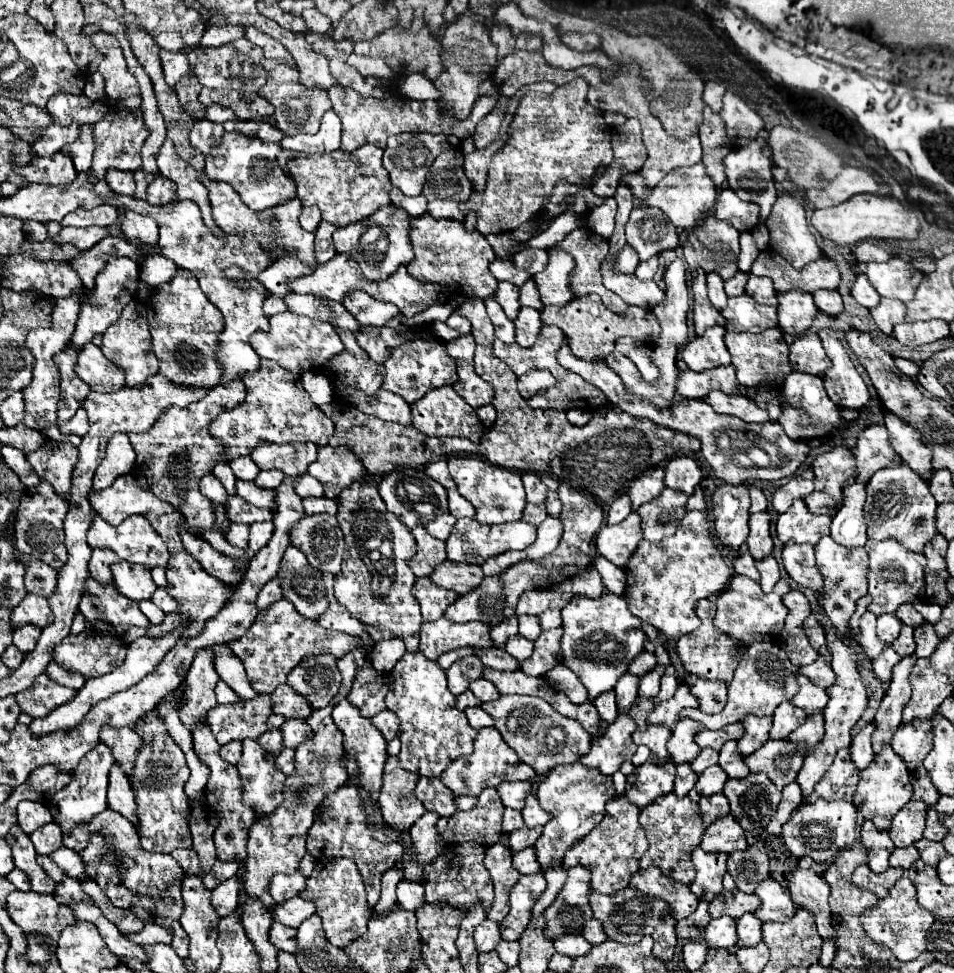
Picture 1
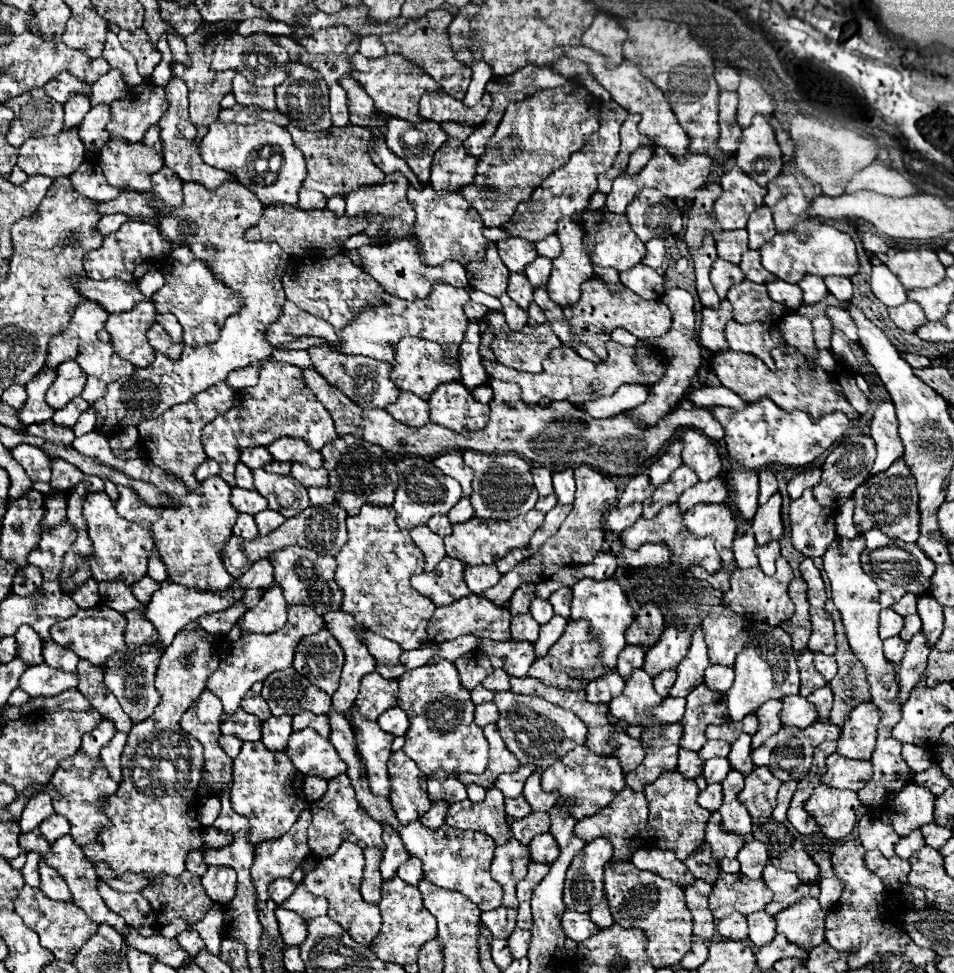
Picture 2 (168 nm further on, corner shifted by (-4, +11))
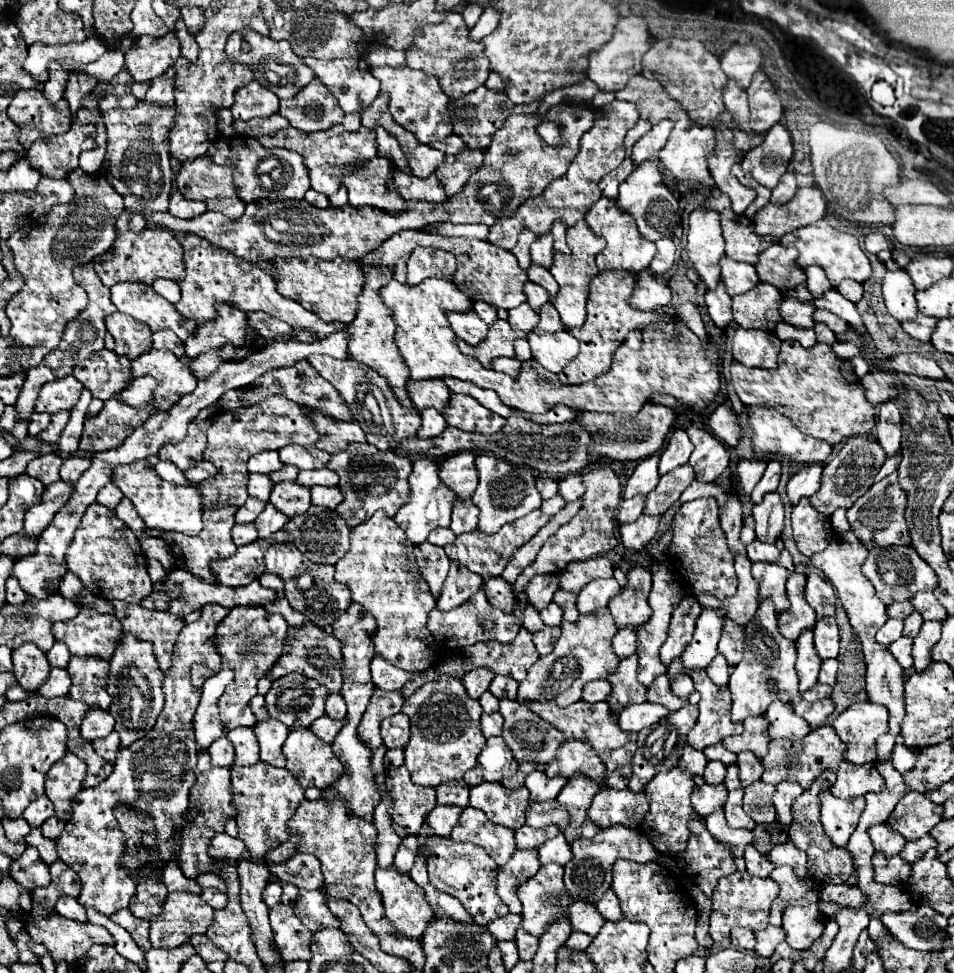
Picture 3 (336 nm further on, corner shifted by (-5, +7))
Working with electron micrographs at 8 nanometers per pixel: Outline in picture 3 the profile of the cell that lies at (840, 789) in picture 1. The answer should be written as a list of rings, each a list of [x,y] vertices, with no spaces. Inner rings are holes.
[[[841,762],[837,768],[837,782],[831,786],[831,794],[837,798],[857,798],[865,796],[867,792],[881,792],[883,788],[885,780],[873,762],[863,766]]]

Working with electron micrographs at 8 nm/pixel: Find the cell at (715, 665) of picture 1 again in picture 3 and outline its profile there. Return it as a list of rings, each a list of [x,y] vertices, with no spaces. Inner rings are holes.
[[[725,620],[723,636],[719,640],[719,654],[725,656],[729,666],[735,666],[743,658],[743,642],[745,642],[745,628],[735,624],[733,620]]]

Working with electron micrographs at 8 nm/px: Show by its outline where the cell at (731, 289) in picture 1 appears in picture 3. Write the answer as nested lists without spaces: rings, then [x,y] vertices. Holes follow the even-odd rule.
[[[779,244],[769,246],[765,252],[759,254],[759,260],[755,262],[755,270],[761,282],[775,284],[779,292],[787,292],[791,288],[797,288],[805,282],[805,272],[795,266],[797,250],[795,248],[783,248]]]

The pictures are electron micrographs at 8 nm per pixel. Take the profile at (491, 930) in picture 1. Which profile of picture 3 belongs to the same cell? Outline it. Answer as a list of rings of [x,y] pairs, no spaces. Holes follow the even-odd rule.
[[[507,914],[501,918],[495,918],[493,922],[487,924],[487,930],[493,934],[495,940],[515,940],[515,932],[521,924],[519,914]]]

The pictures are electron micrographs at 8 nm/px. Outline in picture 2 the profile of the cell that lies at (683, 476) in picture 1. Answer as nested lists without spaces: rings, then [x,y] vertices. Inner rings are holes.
[[[688,428],[682,434],[682,444],[684,444],[682,450],[684,464],[690,466],[702,482],[708,482],[720,474],[722,460],[714,440],[710,440],[696,428]]]

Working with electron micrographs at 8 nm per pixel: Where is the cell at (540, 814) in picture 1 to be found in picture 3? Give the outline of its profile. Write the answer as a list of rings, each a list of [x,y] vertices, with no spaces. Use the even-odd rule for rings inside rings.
[[[539,768],[535,772],[531,772],[525,778],[525,788],[531,794],[533,802],[547,802],[547,800],[555,800],[557,794],[561,792],[561,788],[567,784],[567,780],[563,776],[555,776],[555,778],[547,778],[545,772]]]

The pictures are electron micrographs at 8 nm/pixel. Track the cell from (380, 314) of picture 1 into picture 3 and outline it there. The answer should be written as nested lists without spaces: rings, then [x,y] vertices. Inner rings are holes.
[[[281,258],[275,262],[277,270],[273,272],[273,276],[277,280],[279,294],[299,302],[305,310],[317,314],[323,322],[351,324],[357,312],[357,298],[367,278],[357,262],[343,258],[335,258],[331,262],[315,258]]]

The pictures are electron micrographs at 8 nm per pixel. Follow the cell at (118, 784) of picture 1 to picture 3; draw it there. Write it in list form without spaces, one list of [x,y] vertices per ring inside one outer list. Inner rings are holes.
[[[113,730],[107,738],[95,740],[93,748],[95,748],[95,752],[97,752],[99,756],[103,756],[107,762],[113,764],[113,762],[115,762],[115,754],[117,754],[117,750],[119,750],[119,734]]]

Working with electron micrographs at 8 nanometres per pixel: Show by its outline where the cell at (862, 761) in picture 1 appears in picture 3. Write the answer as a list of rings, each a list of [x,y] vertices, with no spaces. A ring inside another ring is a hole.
[[[855,702],[835,718],[833,728],[847,746],[843,752],[847,762],[875,762],[875,740],[889,730],[887,708],[873,702]]]

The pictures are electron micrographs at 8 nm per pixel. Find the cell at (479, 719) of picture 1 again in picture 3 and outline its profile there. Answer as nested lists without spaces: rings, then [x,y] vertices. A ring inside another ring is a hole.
[[[495,712],[495,714],[483,714],[481,716],[481,730],[483,730],[485,738],[501,736],[501,728],[503,728],[503,718],[501,718],[499,712]]]

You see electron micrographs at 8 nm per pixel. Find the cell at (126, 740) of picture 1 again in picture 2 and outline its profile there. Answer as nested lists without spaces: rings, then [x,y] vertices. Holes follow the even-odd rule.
[[[86,660],[78,662],[78,690],[84,694],[84,698],[90,700],[90,704],[108,720],[112,720],[116,724],[118,730],[122,732],[130,732],[132,724],[130,718],[126,716],[126,712],[122,712],[118,700],[114,698],[114,694],[102,684],[102,674],[104,670],[100,666],[94,666]]]

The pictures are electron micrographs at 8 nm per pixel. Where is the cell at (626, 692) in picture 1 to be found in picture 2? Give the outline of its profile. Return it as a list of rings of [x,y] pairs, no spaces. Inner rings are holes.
[[[626,644],[626,648],[622,650],[622,654],[618,656],[616,670],[618,670],[618,674],[626,680],[626,678],[630,678],[630,672],[632,672],[634,668],[642,668],[642,664],[644,664],[644,650],[638,648],[638,646]]]

